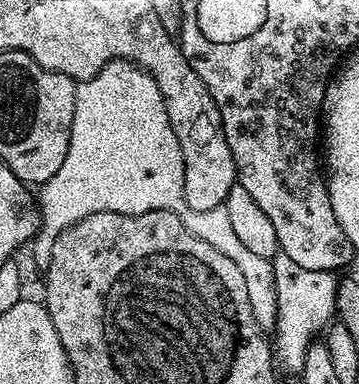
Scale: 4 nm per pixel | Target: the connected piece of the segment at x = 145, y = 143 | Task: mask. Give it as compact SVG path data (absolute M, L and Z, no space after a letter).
M112 60L106 66L102 66L102 70L98 70L98 74L93 80L82 80L76 86L76 109L74 110L74 122L72 123L72 133L70 134L70 146L66 150L66 162L62 162L62 166L58 166L58 174L54 174L54 178L50 178L46 183L39 185L38 188L38 207L40 209L40 230L34 237L34 243L31 245L32 256L36 259L36 264L40 270L47 269L48 257L52 251L52 244L58 238L58 234L62 234L64 228L69 228L72 224L77 224L82 218L86 218L90 214L98 214L99 212L117 212L123 216L137 216L143 212L150 210L166 210L178 214L178 218L193 232L198 238L202 238L202 242L210 242L210 246L214 246L214 250L219 250L222 254L226 254L226 258L230 258L230 262L234 262L234 266L238 266L238 271L242 273L242 278L246 281L246 298L250 302L250 310L254 310L254 318L260 323L261 329L272 330L276 327L276 315L278 314L278 298L275 296L275 280L274 270L272 269L272 261L261 258L258 254L253 254L240 239L234 235L234 229L230 218L226 215L224 207L218 207L214 210L206 210L199 212L198 210L190 210L190 206L186 206L186 198L184 197L184 159L182 158L182 150L178 146L178 138L174 134L174 130L168 121L166 114L166 106L162 94L158 90L158 82L154 82L154 78L150 78L150 74L144 69L132 64L129 60Z

